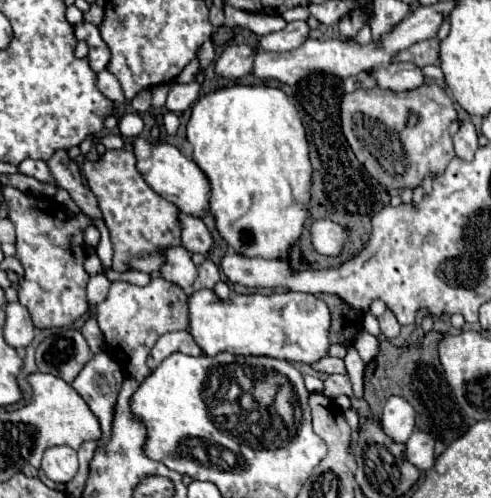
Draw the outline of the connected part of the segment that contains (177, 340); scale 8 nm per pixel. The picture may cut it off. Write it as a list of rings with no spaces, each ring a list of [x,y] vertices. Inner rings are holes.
[[[182,330],[182,332],[170,332],[170,334],[164,334],[158,338],[158,342],[154,344],[154,348],[150,350],[150,356],[148,356],[148,368],[154,370],[158,368],[158,364],[168,358],[170,354],[174,352],[182,352],[182,354],[188,354],[188,356],[204,356],[202,348],[198,348],[198,344],[194,344],[194,338],[190,336],[188,330]]]

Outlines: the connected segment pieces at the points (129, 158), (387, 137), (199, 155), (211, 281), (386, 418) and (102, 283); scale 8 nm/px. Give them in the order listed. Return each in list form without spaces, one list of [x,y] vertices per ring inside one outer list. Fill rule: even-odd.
[[[106,150],[98,162],[84,162],[82,174],[88,188],[98,200],[98,208],[110,230],[114,244],[112,268],[118,272],[128,270],[128,260],[134,256],[146,258],[166,246],[180,246],[178,208],[162,200],[136,170],[136,158],[130,150]]]
[[[422,84],[410,92],[356,90],[344,96],[340,116],[342,132],[352,152],[384,188],[416,188],[428,172],[444,172],[454,156],[448,128],[458,114],[438,84]]]
[[[230,86],[230,88],[222,88],[222,90],[214,90],[210,94],[206,94],[206,98],[200,98],[194,108],[192,108],[192,116],[188,120],[186,126],[186,138],[194,148],[192,160],[198,164],[198,168],[206,174],[208,182],[210,182],[210,212],[214,216],[216,222],[216,230],[220,232],[220,236],[224,238],[224,242],[236,252],[242,254],[246,258],[266,258],[266,260],[288,260],[290,248],[300,240],[302,236],[302,228],[306,224],[306,220],[310,218],[308,206],[310,206],[310,184],[312,184],[312,164],[308,158],[308,140],[306,140],[306,132],[302,126],[302,120],[298,116],[298,110],[294,108],[294,104],[288,100],[288,96],[280,90],[280,88],[272,88],[272,86]]]
[[[206,260],[202,266],[198,266],[198,278],[194,282],[194,290],[202,288],[214,288],[214,284],[220,280],[220,270],[212,260]]]
[[[390,396],[384,414],[382,414],[382,430],[386,436],[390,436],[394,442],[406,442],[410,434],[414,432],[414,408],[400,396]]]
[[[96,274],[90,278],[90,282],[88,282],[88,304],[90,304],[90,308],[94,308],[98,302],[106,300],[108,288],[110,288],[110,280],[104,274]]]

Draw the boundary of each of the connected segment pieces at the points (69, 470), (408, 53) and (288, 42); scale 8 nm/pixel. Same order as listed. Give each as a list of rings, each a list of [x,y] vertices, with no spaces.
[[[54,446],[44,452],[42,458],[44,474],[54,482],[70,482],[78,472],[78,456],[70,446]]]
[[[438,38],[416,42],[410,48],[402,50],[402,52],[396,52],[394,58],[392,58],[392,62],[414,62],[420,68],[428,66],[428,64],[440,66],[438,64],[438,44],[440,44]]]
[[[290,22],[284,30],[262,36],[258,40],[258,46],[266,52],[288,52],[302,46],[308,34],[310,34],[310,28],[306,22]]]

